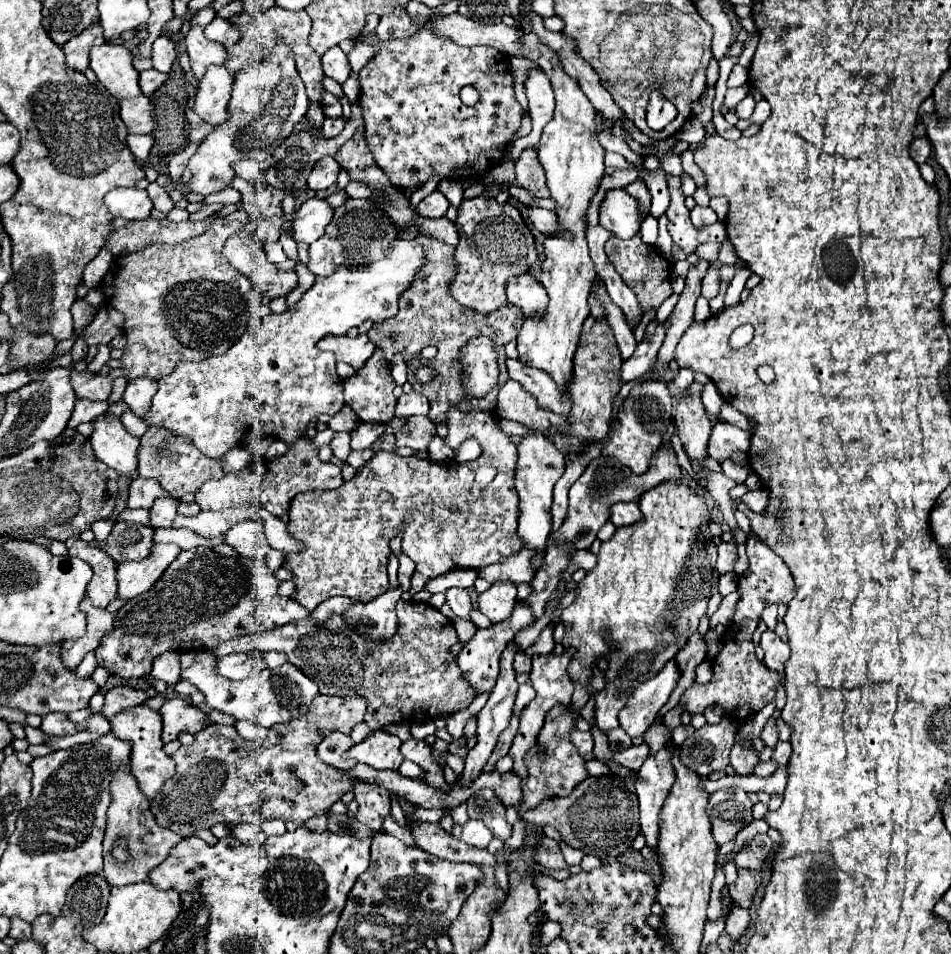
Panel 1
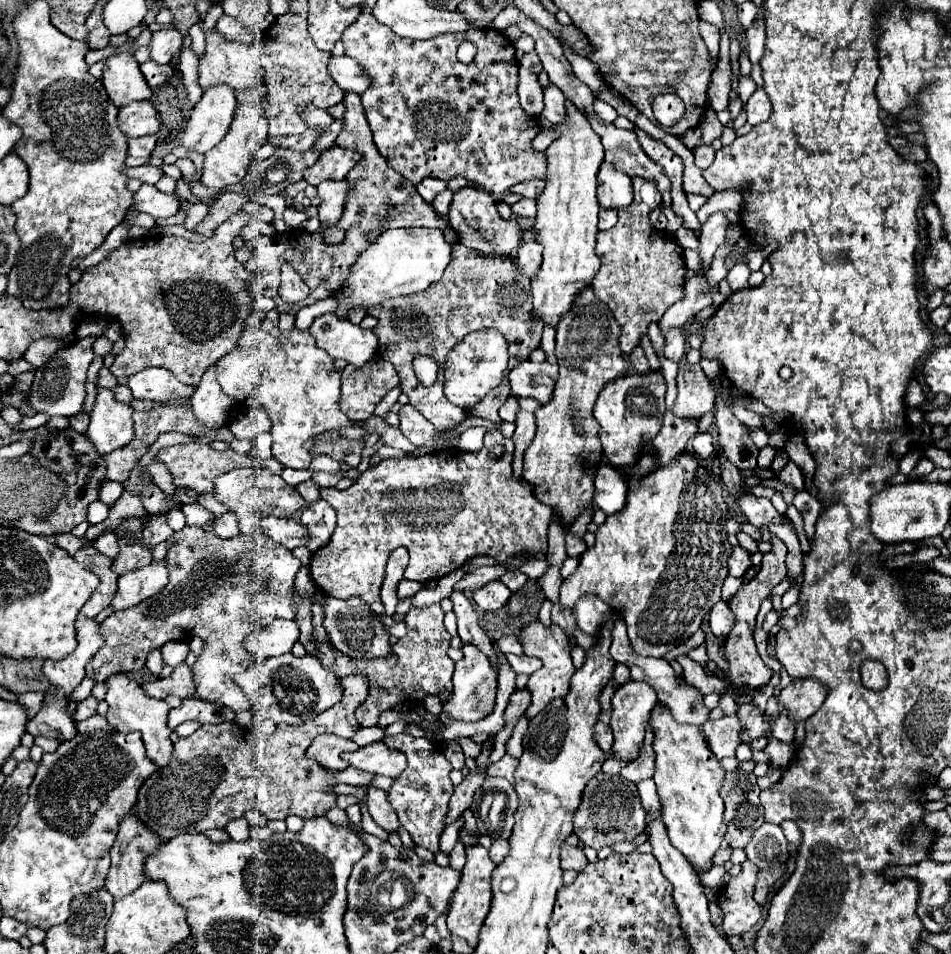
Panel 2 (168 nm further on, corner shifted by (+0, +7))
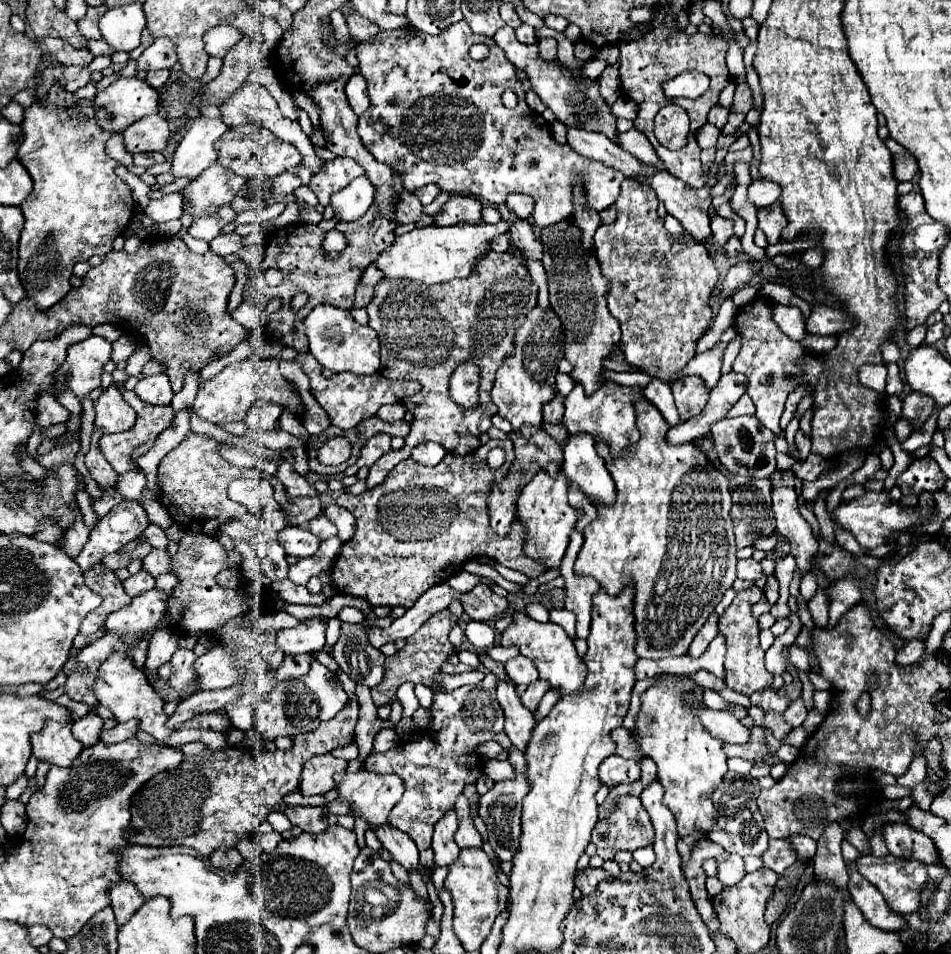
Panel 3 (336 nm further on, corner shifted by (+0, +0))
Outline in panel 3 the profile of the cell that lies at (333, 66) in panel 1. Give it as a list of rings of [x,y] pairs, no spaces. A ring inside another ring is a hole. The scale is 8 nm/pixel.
[[[353,74],[345,84],[345,94],[355,110],[357,116],[361,116],[369,108],[369,94],[367,94],[367,80],[361,74]]]

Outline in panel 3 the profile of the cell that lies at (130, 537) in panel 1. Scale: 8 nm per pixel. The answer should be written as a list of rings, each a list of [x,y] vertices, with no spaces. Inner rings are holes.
[[[145,570],[129,576],[125,582],[123,582],[123,588],[129,596],[137,596],[137,594],[143,594],[145,590],[151,590],[155,586],[155,580],[151,574],[147,574]]]

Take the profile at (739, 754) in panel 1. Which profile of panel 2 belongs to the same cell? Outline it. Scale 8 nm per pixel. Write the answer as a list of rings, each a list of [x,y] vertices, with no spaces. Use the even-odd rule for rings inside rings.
[[[755,703],[739,705],[737,715],[743,723],[743,741],[745,743],[749,743],[749,741],[753,741],[753,739],[771,731],[771,725],[769,725],[769,719],[767,719],[765,711],[761,711]]]

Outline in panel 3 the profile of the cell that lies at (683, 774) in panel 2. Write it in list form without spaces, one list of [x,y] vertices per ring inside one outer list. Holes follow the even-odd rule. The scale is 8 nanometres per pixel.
[[[663,674],[663,678],[641,696],[641,710],[637,716],[637,726],[641,734],[641,750],[651,756],[659,770],[659,782],[665,790],[663,802],[675,814],[679,838],[709,834],[715,824],[715,804],[711,794],[721,786],[727,774],[727,756],[721,748],[721,740],[709,736],[699,724],[695,714],[681,704],[681,694],[693,690],[701,700],[703,688],[687,680],[685,676]]]

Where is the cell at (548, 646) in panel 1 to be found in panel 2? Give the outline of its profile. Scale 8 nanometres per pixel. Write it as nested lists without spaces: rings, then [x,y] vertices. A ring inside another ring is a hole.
[[[507,635],[507,637],[499,637],[495,643],[493,643],[493,647],[497,649],[497,651],[501,651],[501,653],[515,653],[515,655],[521,655],[523,653],[523,647],[521,647],[521,643],[517,641],[517,637],[515,635]]]

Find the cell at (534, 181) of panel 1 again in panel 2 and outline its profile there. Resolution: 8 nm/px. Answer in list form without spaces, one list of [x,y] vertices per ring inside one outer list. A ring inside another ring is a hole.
[[[535,179],[535,181],[523,181],[523,183],[519,183],[519,185],[513,185],[509,191],[515,193],[515,195],[521,195],[521,197],[537,199],[543,189],[545,189],[545,183],[539,181],[539,179]]]

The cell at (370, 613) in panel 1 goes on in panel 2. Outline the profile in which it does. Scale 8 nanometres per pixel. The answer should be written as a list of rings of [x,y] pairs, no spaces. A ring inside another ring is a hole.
[[[325,597],[321,599],[327,619],[323,621],[325,631],[329,633],[329,641],[335,649],[339,649],[343,655],[347,657],[363,657],[363,659],[377,659],[377,657],[387,657],[389,653],[389,633],[385,633],[383,623],[379,621],[379,617],[375,613],[371,613],[371,609],[367,607],[367,603],[363,603],[363,599],[331,599]]]

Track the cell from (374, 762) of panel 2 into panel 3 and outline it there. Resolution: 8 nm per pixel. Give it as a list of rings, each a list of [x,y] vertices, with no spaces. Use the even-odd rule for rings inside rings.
[[[365,768],[337,774],[335,782],[339,794],[353,802],[353,814],[365,816],[371,828],[387,822],[391,808],[405,790],[403,778],[397,774],[375,774]]]

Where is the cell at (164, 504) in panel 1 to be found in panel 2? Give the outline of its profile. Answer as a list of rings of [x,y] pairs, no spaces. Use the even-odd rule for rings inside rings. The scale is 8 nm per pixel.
[[[163,513],[153,515],[153,517],[147,521],[147,525],[145,525],[145,531],[143,531],[143,545],[153,551],[159,543],[167,541],[171,535],[173,535],[173,529],[167,525],[165,515],[163,515]]]

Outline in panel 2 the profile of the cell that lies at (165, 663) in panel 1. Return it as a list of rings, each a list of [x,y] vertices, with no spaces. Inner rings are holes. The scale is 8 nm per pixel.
[[[171,641],[171,643],[165,643],[161,647],[161,651],[163,651],[163,661],[171,667],[177,667],[179,663],[185,661],[185,657],[189,653],[189,645],[183,641]]]

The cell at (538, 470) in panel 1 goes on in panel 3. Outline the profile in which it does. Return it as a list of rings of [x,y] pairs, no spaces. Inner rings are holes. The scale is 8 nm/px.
[[[535,308],[529,312],[525,324],[517,330],[515,336],[515,354],[505,360],[497,370],[495,384],[491,390],[491,400],[499,408],[497,414],[507,418],[513,430],[523,426],[541,426],[543,424],[543,404],[553,398],[557,362],[563,358],[561,344],[565,340],[561,320],[555,312],[543,312]]]

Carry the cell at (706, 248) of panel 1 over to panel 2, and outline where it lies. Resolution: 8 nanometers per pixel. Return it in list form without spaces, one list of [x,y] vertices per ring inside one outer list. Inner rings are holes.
[[[735,263],[731,273],[727,275],[727,283],[731,285],[733,291],[741,291],[741,289],[747,289],[749,287],[749,275],[751,275],[751,269],[745,265],[745,263]]]

